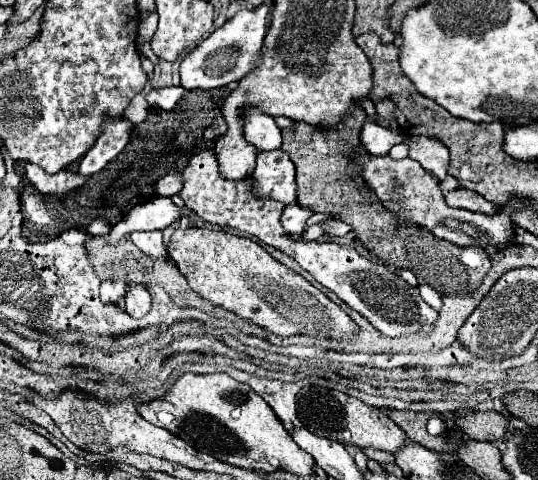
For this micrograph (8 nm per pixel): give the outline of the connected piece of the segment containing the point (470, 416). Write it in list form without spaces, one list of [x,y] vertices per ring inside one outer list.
[[[459,411],[457,425],[465,435],[469,435],[475,441],[499,441],[505,437],[509,429],[509,421],[497,411],[487,413]]]

